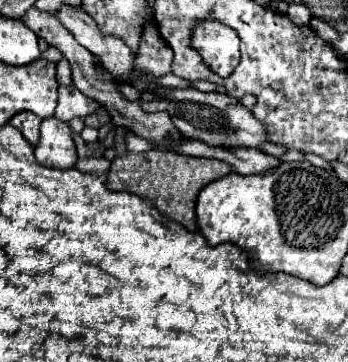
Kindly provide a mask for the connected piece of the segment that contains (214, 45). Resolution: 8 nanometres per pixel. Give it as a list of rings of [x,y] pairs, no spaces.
[[[215,18],[195,22],[191,46],[199,52],[203,62],[223,78],[239,64],[239,36],[231,30],[231,26],[215,22]]]

